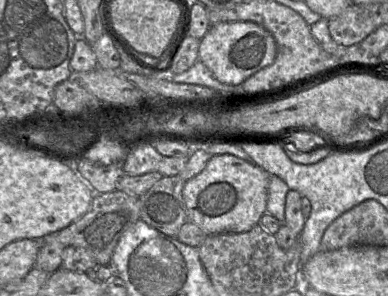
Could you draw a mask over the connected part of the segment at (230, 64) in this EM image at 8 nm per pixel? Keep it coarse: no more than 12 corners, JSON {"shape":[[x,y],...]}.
{"shape":[[254,22],[212,24],[198,59],[225,84],[271,65],[274,37]]}

